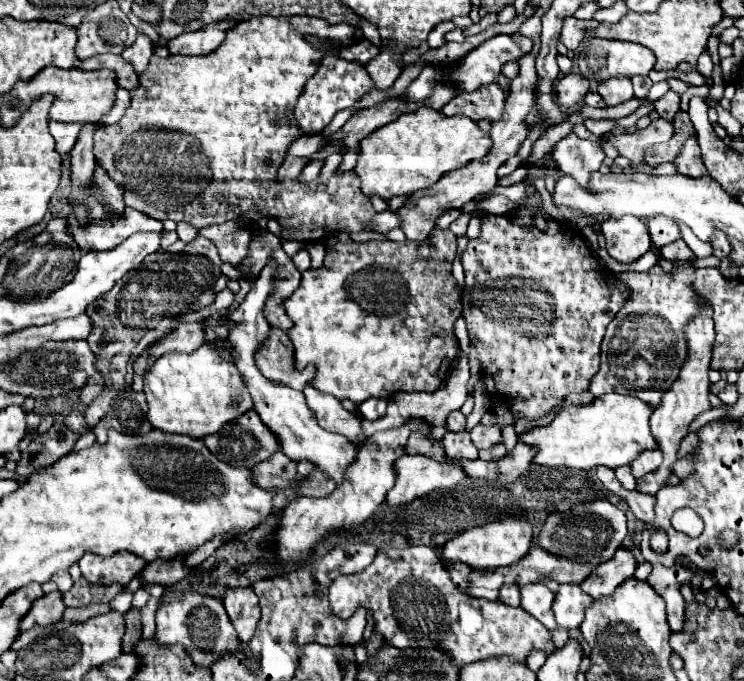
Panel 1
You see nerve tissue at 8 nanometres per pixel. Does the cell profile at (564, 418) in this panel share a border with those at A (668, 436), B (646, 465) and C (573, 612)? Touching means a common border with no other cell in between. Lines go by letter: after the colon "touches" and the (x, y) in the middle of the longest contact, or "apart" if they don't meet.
A: touches (650, 429)
B: touches (642, 452)
C: apart

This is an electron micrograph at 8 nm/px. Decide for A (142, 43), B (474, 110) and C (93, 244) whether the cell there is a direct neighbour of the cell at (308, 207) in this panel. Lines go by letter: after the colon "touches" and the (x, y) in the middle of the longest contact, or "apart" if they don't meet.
A: touches (147, 65)
B: apart
C: touches (143, 212)

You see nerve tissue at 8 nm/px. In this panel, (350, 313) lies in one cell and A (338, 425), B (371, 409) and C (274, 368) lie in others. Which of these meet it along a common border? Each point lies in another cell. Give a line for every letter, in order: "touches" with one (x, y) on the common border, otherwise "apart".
A: touches (325, 392)
B: touches (372, 397)
C: touches (293, 359)

